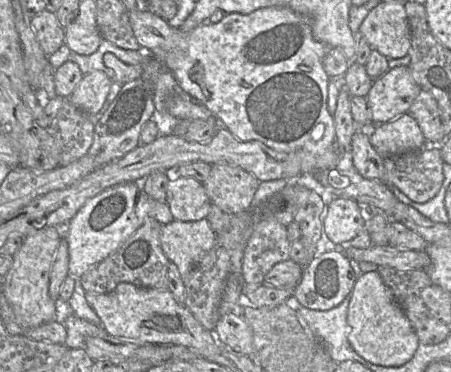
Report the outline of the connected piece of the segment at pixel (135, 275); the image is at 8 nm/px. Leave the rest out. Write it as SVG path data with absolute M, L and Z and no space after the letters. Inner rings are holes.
M147 218L114 253L79 277L85 292L107 293L115 289L119 283L131 283L143 288L168 289L169 259L160 244L162 226L155 219Z

